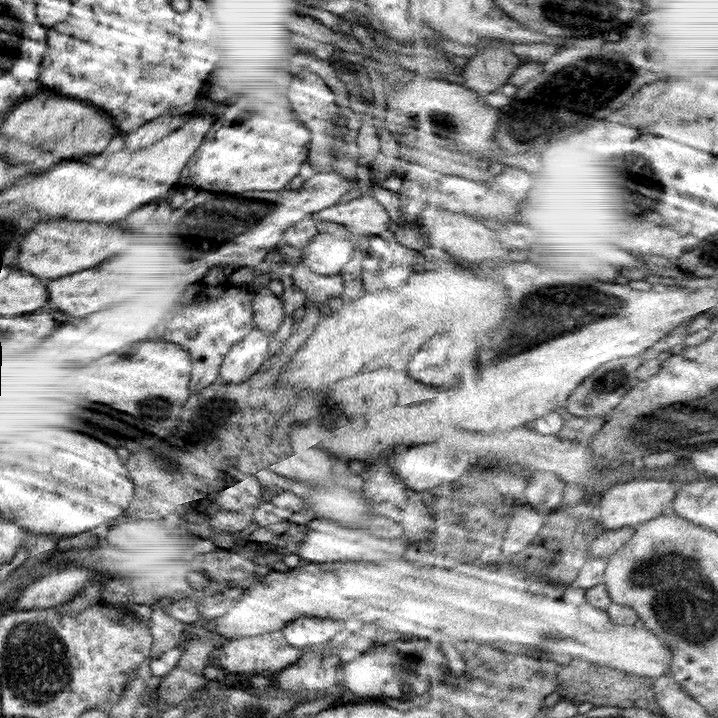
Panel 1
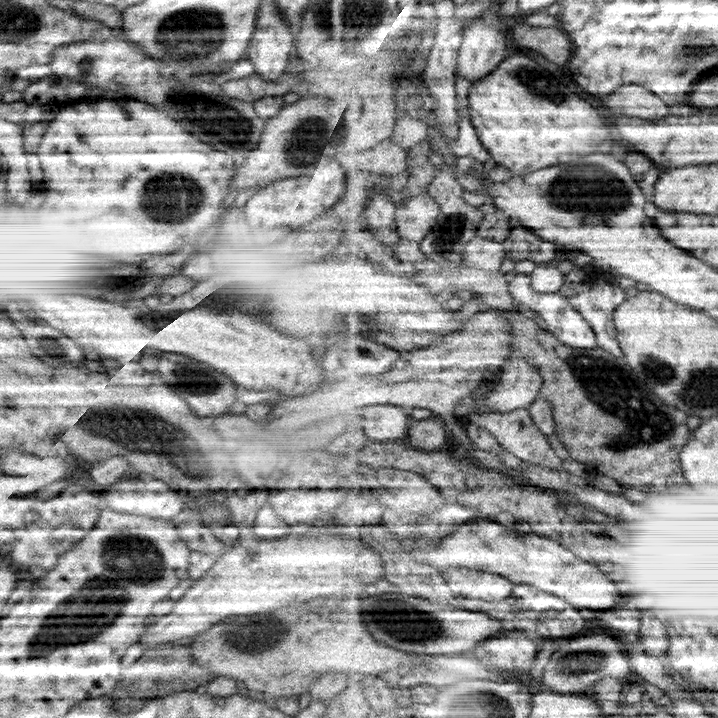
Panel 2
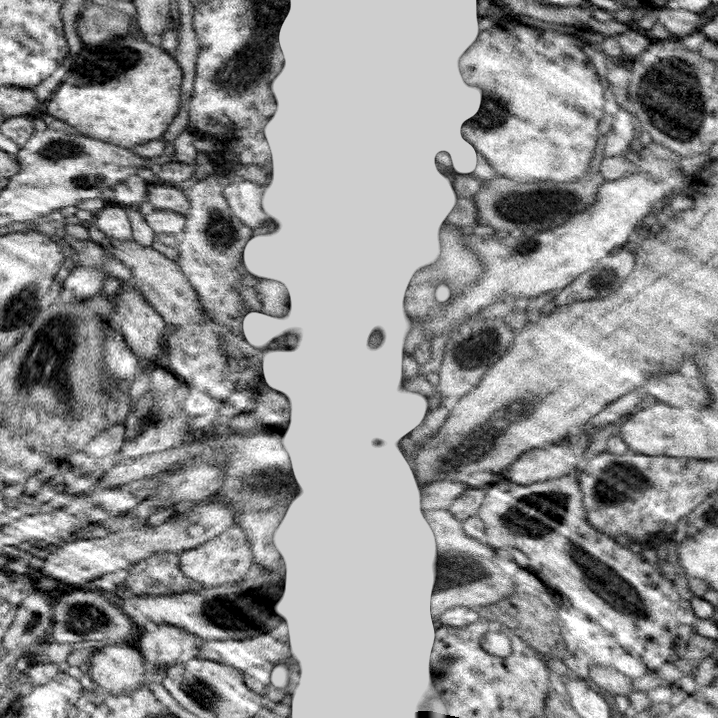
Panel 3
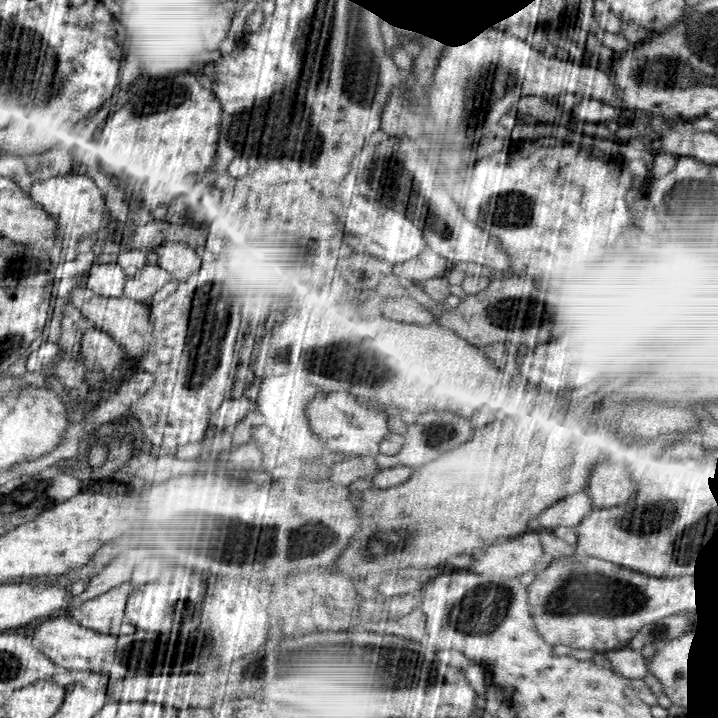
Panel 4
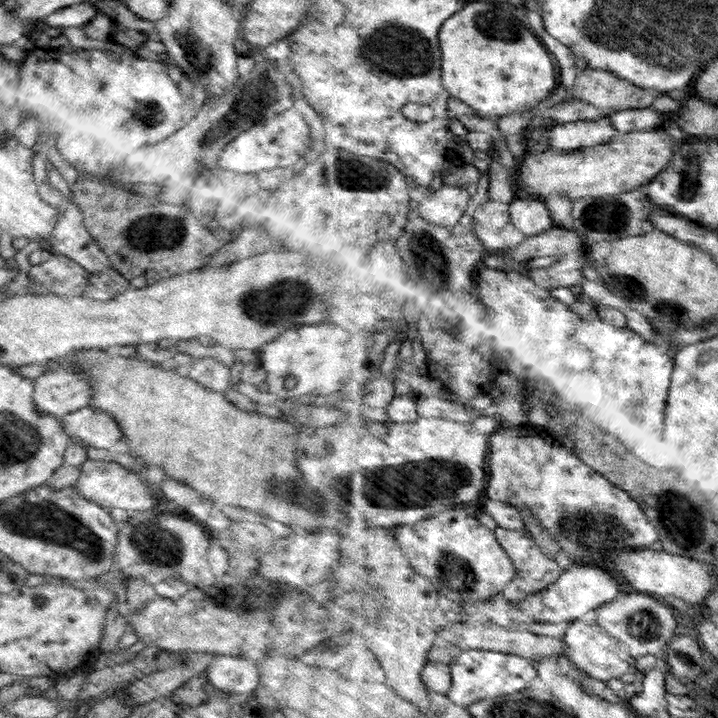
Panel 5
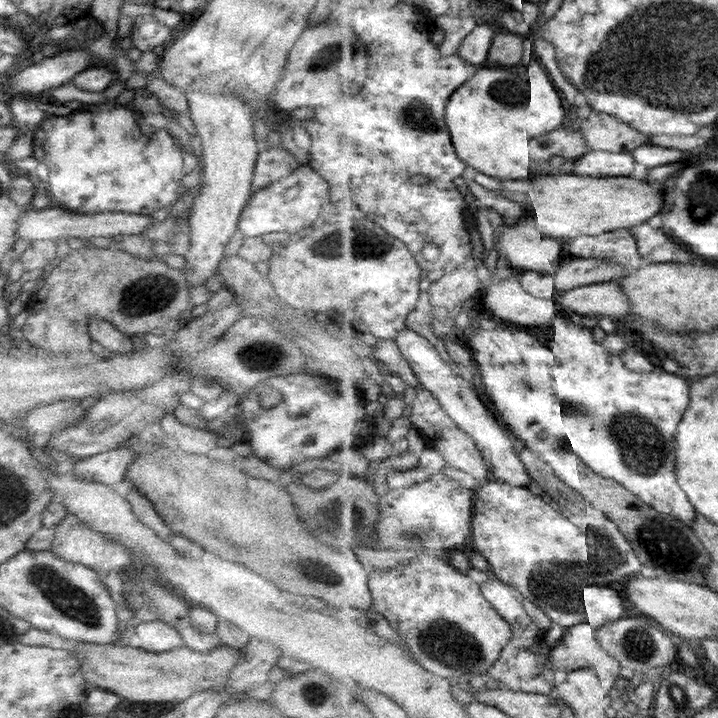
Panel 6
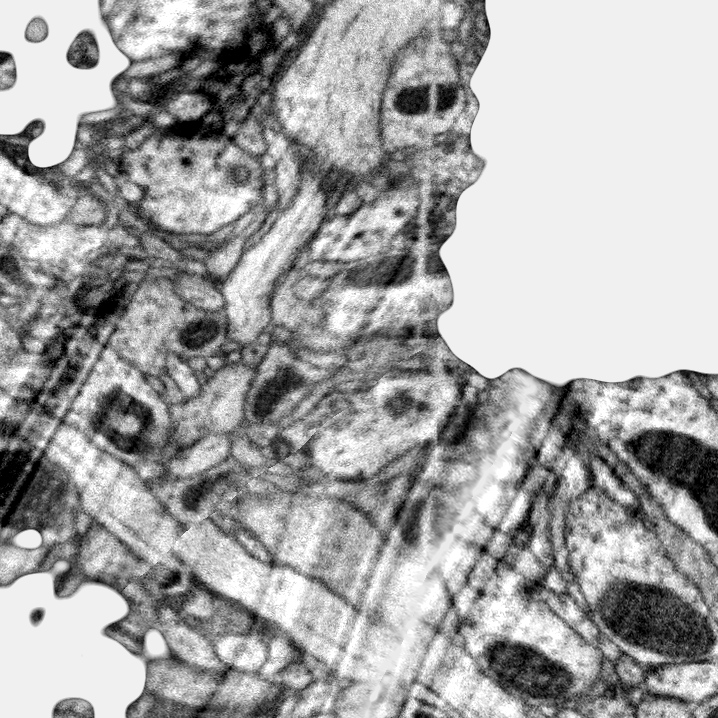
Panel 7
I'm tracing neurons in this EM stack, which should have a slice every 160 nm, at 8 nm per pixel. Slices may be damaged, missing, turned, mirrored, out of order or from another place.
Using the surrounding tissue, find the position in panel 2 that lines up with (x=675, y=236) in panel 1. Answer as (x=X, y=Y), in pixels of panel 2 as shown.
(x=120, y=254)

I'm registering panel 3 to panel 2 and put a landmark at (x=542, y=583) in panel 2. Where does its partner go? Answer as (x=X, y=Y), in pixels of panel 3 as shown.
(x=142, y=558)

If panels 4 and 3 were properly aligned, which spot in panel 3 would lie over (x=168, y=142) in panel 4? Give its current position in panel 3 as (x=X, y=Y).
(x=130, y=97)

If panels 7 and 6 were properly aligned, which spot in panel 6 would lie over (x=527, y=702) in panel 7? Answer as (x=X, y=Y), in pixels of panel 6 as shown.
(x=461, y=686)

